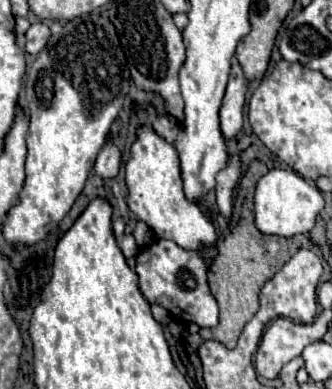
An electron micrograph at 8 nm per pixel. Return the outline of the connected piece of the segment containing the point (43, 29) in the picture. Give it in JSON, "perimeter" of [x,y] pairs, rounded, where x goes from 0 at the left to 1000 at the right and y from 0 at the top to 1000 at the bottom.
{"perimeter":[[[136,57],[93,62],[87,77],[81,77],[81,118],[75,118],[75,129],[87,139],[117,139],[130,129],[130,118],[142,113],[148,93],[154,93],[154,77],[148,77],[148,67]]]}

